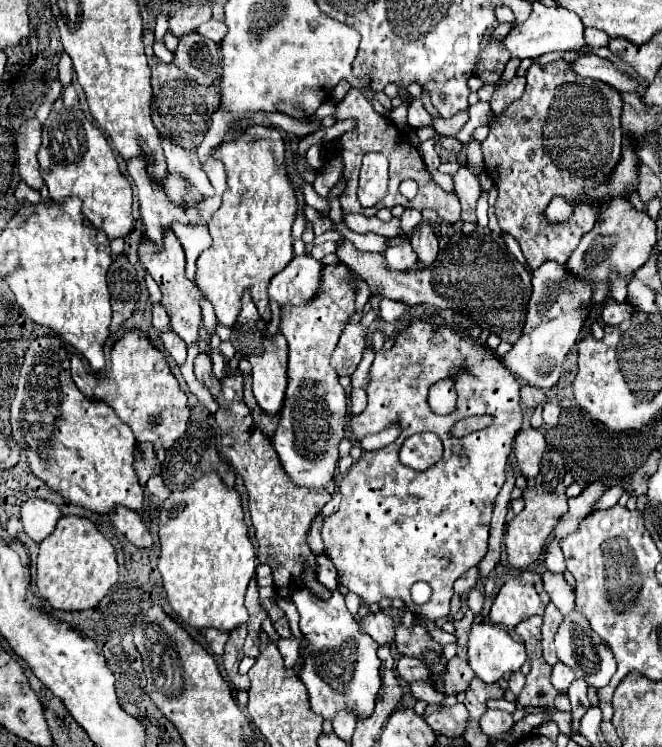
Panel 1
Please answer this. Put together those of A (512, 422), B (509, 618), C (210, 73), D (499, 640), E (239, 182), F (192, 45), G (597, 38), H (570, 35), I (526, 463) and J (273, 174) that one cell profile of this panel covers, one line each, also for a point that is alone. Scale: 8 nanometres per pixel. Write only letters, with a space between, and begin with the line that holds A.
A
B
C F
D
E J
G
H
I

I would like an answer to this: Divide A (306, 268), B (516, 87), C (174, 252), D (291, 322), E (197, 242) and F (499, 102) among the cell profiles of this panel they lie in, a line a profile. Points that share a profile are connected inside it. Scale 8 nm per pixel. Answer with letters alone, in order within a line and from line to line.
A
B F
C
D
E

